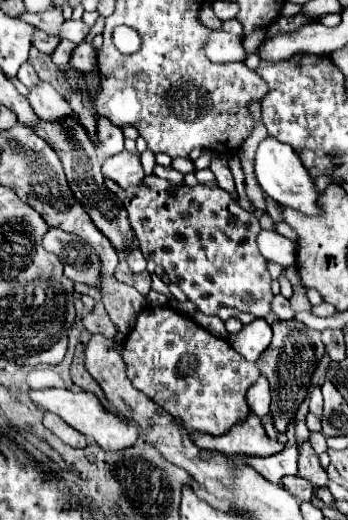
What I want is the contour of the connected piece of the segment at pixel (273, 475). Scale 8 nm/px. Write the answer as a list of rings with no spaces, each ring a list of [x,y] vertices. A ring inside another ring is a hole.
[[[285,447],[281,453],[271,455],[271,457],[251,457],[251,459],[241,459],[241,461],[257,469],[267,481],[279,483],[281,477],[297,473],[297,459],[299,459],[299,449]]]

